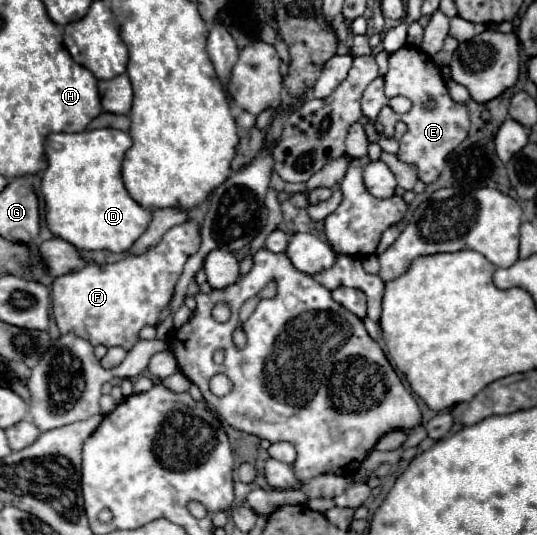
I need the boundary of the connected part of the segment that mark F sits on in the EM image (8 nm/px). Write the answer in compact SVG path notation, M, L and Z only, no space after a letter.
M187 220L167 230L163 238L141 256L125 256L123 260L105 266L87 264L83 270L55 278L51 298L53 316L61 334L75 332L93 346L103 344L107 348L121 346L131 350L139 342L139 330L159 322L159 314L169 304L187 258L193 256L199 246L199 224L197 220Z

